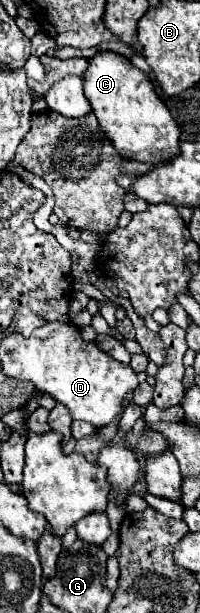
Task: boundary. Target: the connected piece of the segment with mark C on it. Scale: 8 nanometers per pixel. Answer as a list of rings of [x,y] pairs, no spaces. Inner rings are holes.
[[[98,51],[92,59],[88,59],[88,69],[82,75],[82,85],[102,131],[122,157],[160,165],[178,155],[180,131],[176,121],[156,95],[150,77],[134,67],[126,57],[114,51]]]

